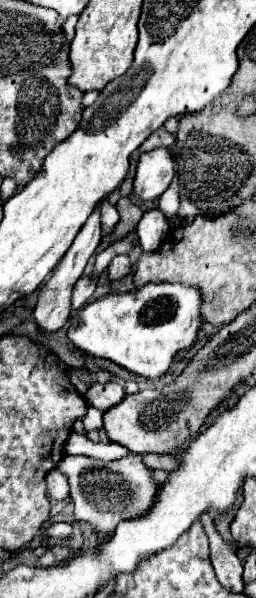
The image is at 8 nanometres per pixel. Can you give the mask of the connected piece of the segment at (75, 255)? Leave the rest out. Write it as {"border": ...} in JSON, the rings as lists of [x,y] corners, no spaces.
{"border":[[[95,208],[95,212],[87,218],[83,228],[77,232],[71,248],[65,252],[65,256],[59,262],[57,270],[53,272],[53,276],[39,290],[39,300],[37,300],[37,306],[35,306],[35,322],[37,322],[41,332],[51,334],[51,332],[57,332],[57,330],[61,330],[65,326],[65,322],[67,322],[67,318],[71,314],[71,290],[73,290],[73,284],[83,274],[83,268],[85,268],[89,256],[99,246],[99,242],[101,242],[101,224],[99,224],[99,208]]]}

